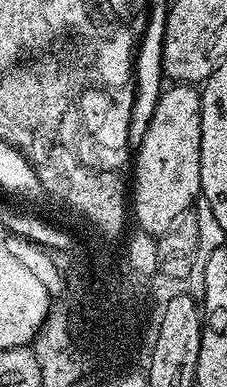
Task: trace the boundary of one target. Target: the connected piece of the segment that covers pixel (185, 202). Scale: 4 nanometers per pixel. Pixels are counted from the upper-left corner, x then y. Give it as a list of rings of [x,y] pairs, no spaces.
[[[169,85],[158,97],[153,116],[145,127],[145,136],[135,147],[135,166],[131,171],[131,215],[137,218],[136,226],[142,232],[156,237],[168,229],[179,213],[190,210],[200,195],[201,97],[196,86]]]

